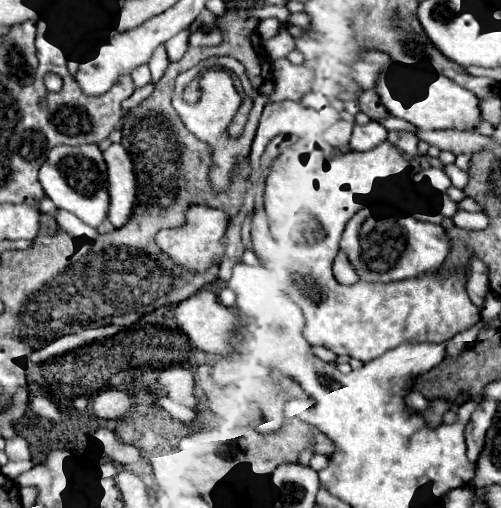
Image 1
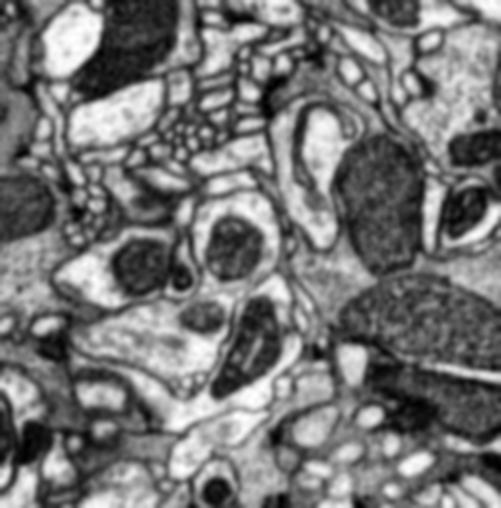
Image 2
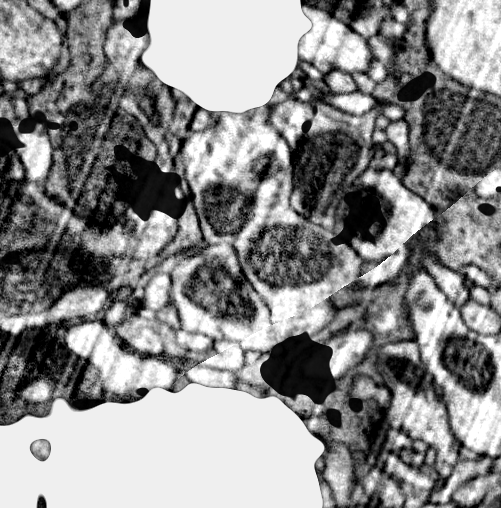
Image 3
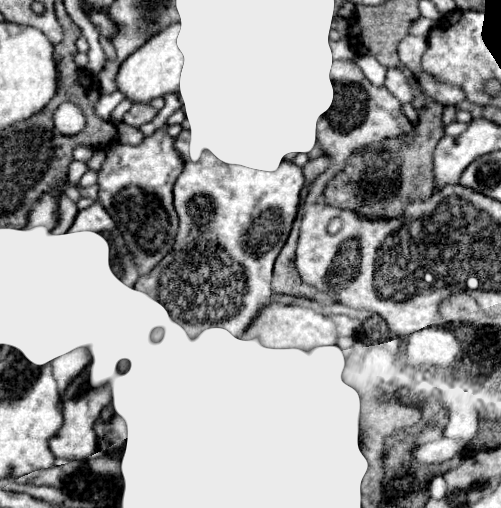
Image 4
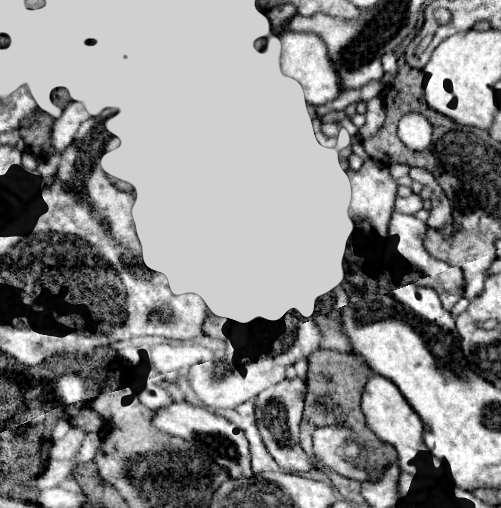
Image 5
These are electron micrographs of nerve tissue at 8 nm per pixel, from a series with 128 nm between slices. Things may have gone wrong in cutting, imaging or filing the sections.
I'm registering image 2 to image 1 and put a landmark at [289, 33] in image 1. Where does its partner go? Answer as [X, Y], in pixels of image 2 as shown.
[242, 73]

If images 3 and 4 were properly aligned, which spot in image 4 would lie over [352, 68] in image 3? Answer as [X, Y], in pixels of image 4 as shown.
[117, 108]

